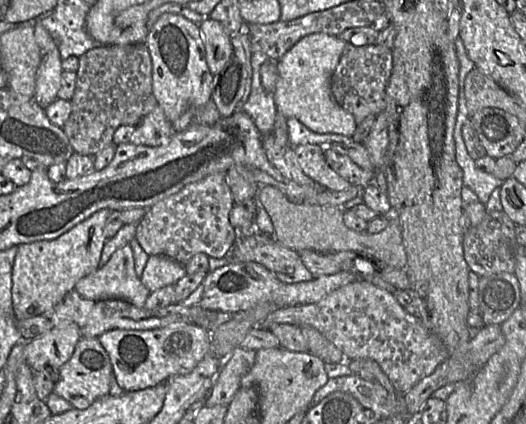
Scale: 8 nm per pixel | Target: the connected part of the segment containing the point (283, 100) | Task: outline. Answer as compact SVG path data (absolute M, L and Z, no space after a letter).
M313 33L301 38L277 60L278 81L273 98L279 114L298 119L318 134L353 136L358 126L354 116L334 101L330 91L331 76L346 44L338 36Z

